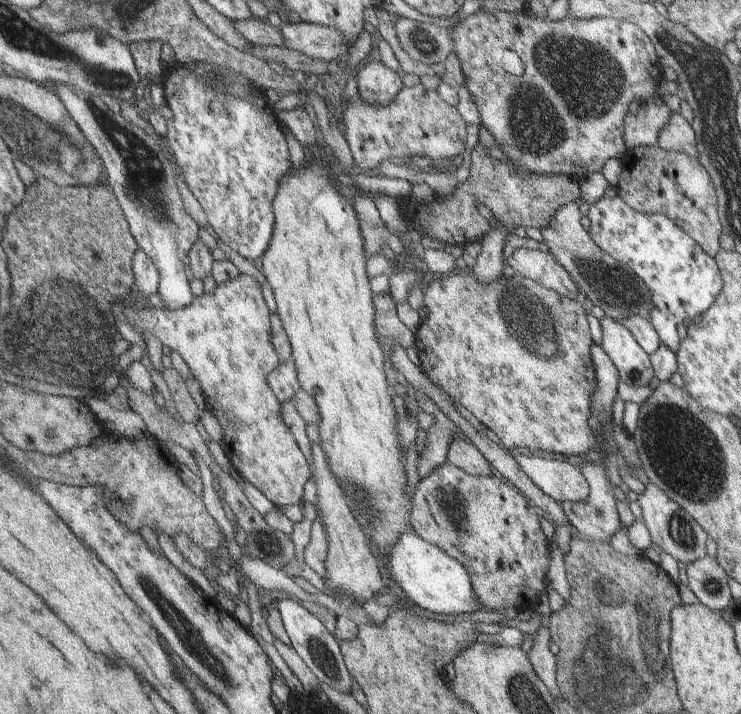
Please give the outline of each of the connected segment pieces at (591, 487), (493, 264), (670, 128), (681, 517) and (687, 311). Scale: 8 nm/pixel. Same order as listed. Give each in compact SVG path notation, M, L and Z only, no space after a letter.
M600 455L599 460L579 466L578 470L587 480L587 498L585 498L583 502L566 501L565 503L561 503L560 506L563 514L565 514L565 518L569 520L569 524L571 524L581 536L591 541L603 542L603 544L607 545L609 544L609 538L622 530L622 527L617 515L612 487L611 484L609 484L607 474L605 474L605 466L603 466L605 459L606 457Z
M483 210L485 220L489 222L489 232L480 234L480 252L475 258L476 264L472 267L472 275L479 282L495 282L503 272L502 249L506 245L510 231L499 220L493 212Z
M679 113L669 114L665 126L657 132L656 145L662 147L663 150L675 150L675 152L683 152L692 157L698 155L694 130Z
M647 483L636 501L641 508L641 520L649 532L652 546L658 551L667 553L673 560L686 565L705 556L705 546L710 536L673 499L667 496L665 491L659 490L655 484Z
M618 195L613 198L601 196L597 202L589 204L587 220L589 221L587 234L595 246L611 256L611 259L631 268L647 286L651 296L651 310L647 320L655 330L659 342L676 355L680 341L675 326L679 324L679 320L691 318L697 321L702 313L714 305L715 298L718 298L722 291L721 268L715 259L715 254L707 255L681 227L671 222L669 218L657 213L639 213Z

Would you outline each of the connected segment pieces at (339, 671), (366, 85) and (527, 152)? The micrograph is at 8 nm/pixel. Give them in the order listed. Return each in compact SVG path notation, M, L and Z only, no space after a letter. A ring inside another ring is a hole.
M285 599L275 602L275 607L280 614L280 622L283 624L285 634L289 638L291 647L303 660L305 666L315 675L318 682L327 684L335 692L341 694L351 694L351 679L342 653L338 647L338 642L334 636L322 625L322 622L315 616L311 615L300 604Z
M380 59L370 60L356 74L351 75L357 83L357 95L367 104L389 104L391 98L402 88L400 74Z
M479 8L461 22L448 28L448 31L451 34L451 40L453 40L453 53L458 59L460 70L463 73L463 87L467 89L468 96L476 108L480 125L493 137L502 153L510 159L506 162L511 163L513 168L521 170L523 174L544 174L545 177L547 175L566 175L569 179L583 180L583 176L587 176L591 170L598 172L609 158L615 159L615 156L627 152L623 146L623 118L627 114L627 104L631 102L631 98L638 103L649 100L660 101L655 93L655 84L657 84L657 80L661 79L657 56L655 56L653 46L647 36L630 22L604 17L589 19L565 17L557 22L551 22L547 18L539 19L527 16L525 12L484 11ZM505 50L515 52L523 63L521 75L513 76L503 70L501 54Z

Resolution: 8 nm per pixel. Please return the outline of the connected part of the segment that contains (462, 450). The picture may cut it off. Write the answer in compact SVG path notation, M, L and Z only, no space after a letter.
M455 439L450 442L446 461L469 475L489 476L489 464L473 446L465 444L464 440Z

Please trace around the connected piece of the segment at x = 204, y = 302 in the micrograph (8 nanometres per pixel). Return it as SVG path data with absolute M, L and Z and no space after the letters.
M238 274L222 284L215 284L212 294L205 292L191 296L191 302L175 311L150 306L141 310L129 310L125 316L138 332L147 331L158 338L162 345L177 352L187 364L193 379L199 383L204 404L217 421L221 431L220 444L230 461L230 466L252 484L274 506L299 505L307 494L307 482L311 482L311 462L307 462L307 450L299 446L299 438L291 434L291 426L283 422L283 402L275 398L267 387L267 374L283 362L270 343L269 310L265 306L259 284L249 274Z

